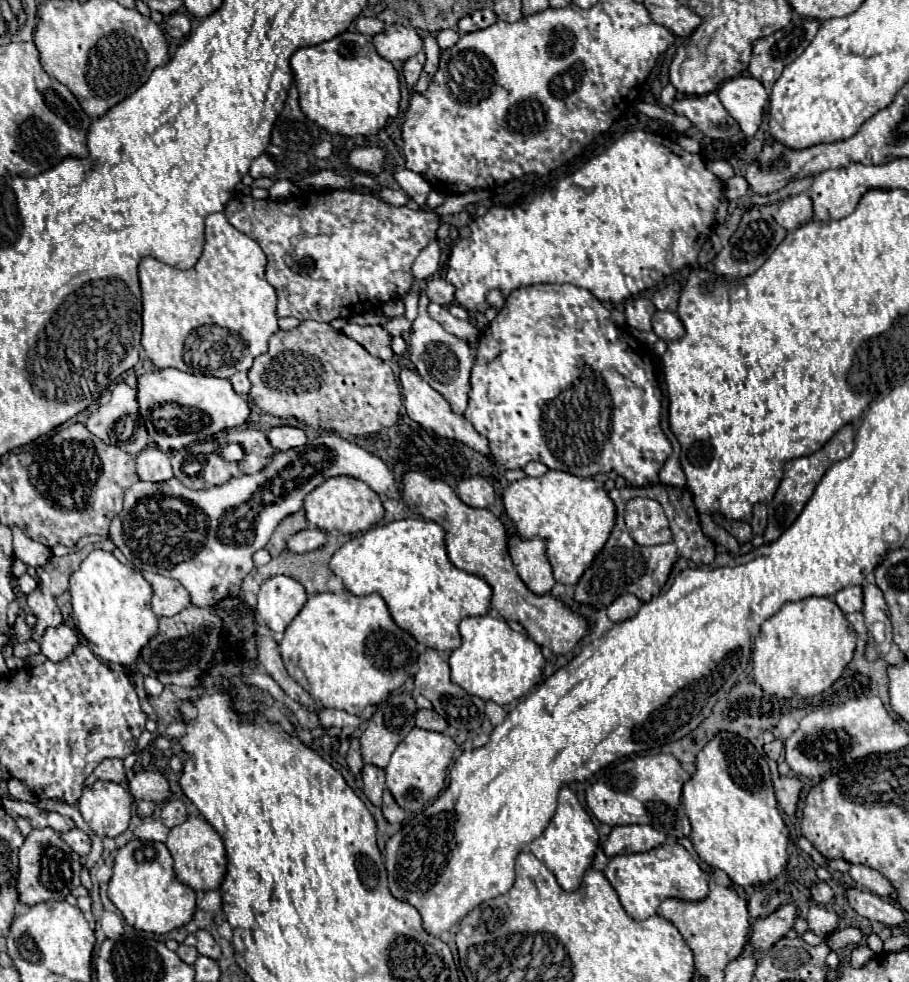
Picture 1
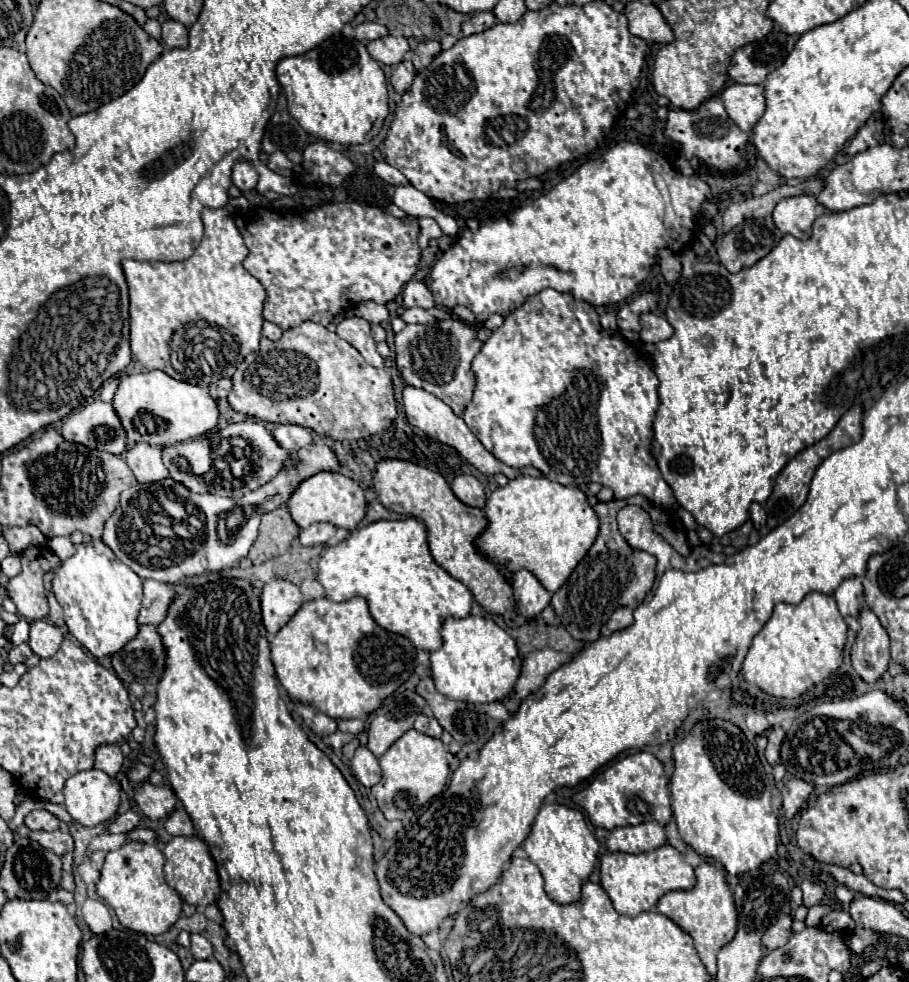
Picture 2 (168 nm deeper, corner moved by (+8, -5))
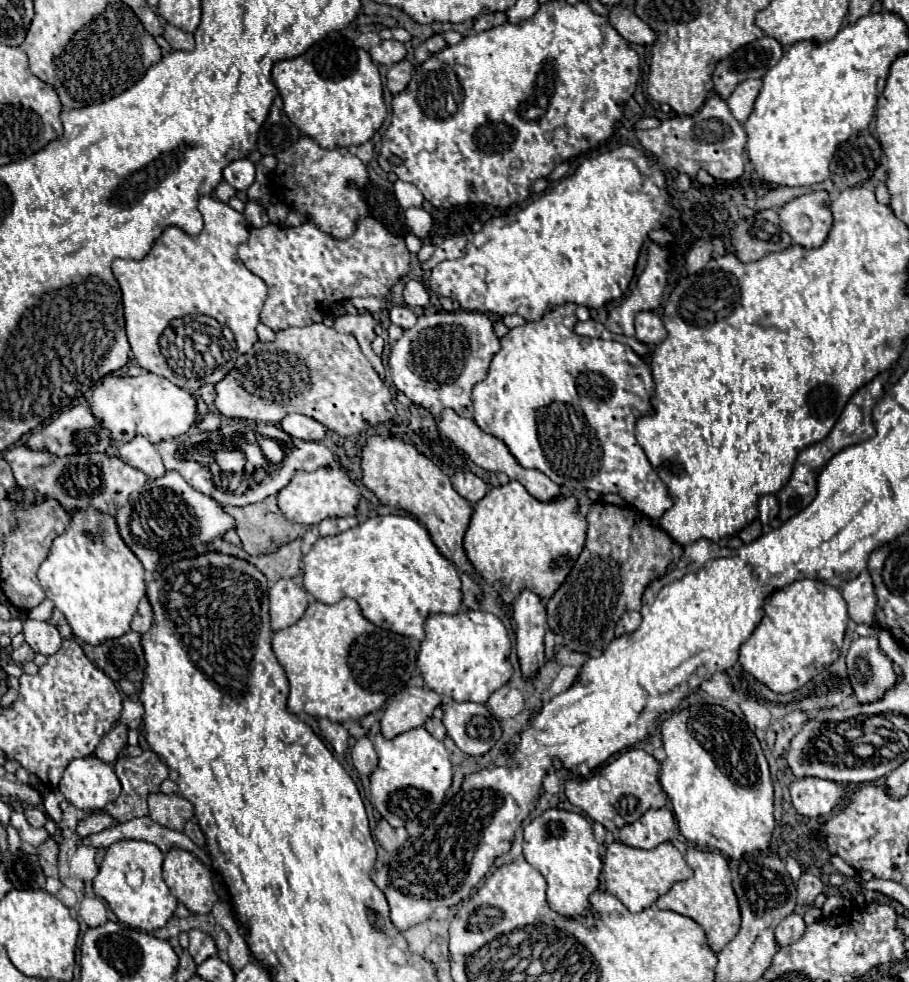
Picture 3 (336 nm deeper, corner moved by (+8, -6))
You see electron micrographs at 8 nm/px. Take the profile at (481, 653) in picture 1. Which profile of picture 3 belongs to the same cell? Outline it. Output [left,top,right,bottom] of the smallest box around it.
[418,611,514,703]

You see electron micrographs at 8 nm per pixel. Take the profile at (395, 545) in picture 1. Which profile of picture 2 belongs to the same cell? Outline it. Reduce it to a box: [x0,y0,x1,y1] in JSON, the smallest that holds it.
[318,518,472,652]

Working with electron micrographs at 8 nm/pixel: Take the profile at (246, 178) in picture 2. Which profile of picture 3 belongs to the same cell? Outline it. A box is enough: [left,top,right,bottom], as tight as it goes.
[224,159,254,191]

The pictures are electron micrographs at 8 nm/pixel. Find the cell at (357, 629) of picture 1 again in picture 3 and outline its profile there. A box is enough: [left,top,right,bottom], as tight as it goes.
[272,597,416,723]

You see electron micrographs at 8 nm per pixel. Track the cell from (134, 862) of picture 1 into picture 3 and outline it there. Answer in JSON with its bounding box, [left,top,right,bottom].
[94,839,178,931]

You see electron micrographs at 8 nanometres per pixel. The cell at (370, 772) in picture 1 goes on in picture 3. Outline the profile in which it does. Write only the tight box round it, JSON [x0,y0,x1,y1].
[350,737,378,777]

